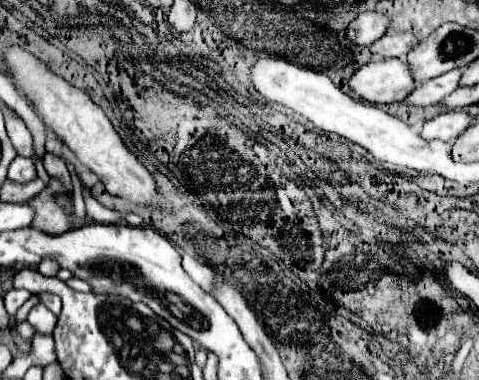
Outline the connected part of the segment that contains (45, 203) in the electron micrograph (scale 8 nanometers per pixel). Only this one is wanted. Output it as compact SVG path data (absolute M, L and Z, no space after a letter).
M51 178L51 184L35 200L27 200L27 204L35 208L35 220L31 222L31 228L39 228L41 232L51 232L51 234L67 232L69 228L73 228L73 218L67 216L55 204L53 200L55 192L65 192L65 188L55 178Z

